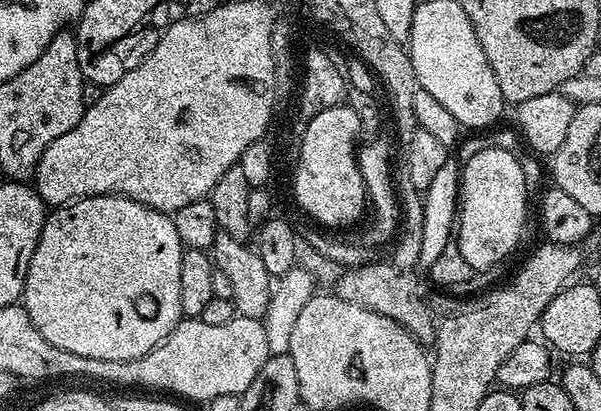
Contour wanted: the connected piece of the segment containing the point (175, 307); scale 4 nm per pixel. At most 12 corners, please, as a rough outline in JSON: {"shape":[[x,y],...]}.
{"shape":[[127,196],[47,215],[21,303],[84,358],[183,319],[173,219]]}

